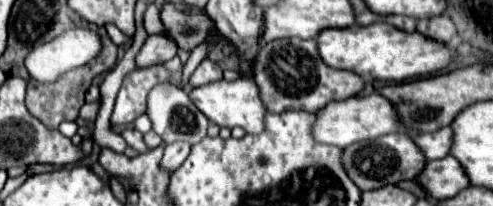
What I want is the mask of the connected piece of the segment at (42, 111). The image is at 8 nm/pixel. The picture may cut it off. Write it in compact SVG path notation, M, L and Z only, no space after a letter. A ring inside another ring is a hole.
M104 26L98 28L98 32L100 32L100 36L102 36L104 48L102 48L100 56L98 56L96 60L92 60L92 64L86 64L84 68L76 68L76 70L68 72L68 76L60 78L56 84L46 84L46 86L44 86L44 84L36 84L34 80L28 80L26 108L28 108L28 112L30 112L34 118L38 118L46 128L56 130L62 120L76 120L76 118L78 118L78 110L80 110L82 104L84 104L84 96L86 96L86 90L88 90L92 78L98 76L100 72L106 72L106 70L114 68L118 46L110 40L110 36L108 36L108 32L106 32Z

